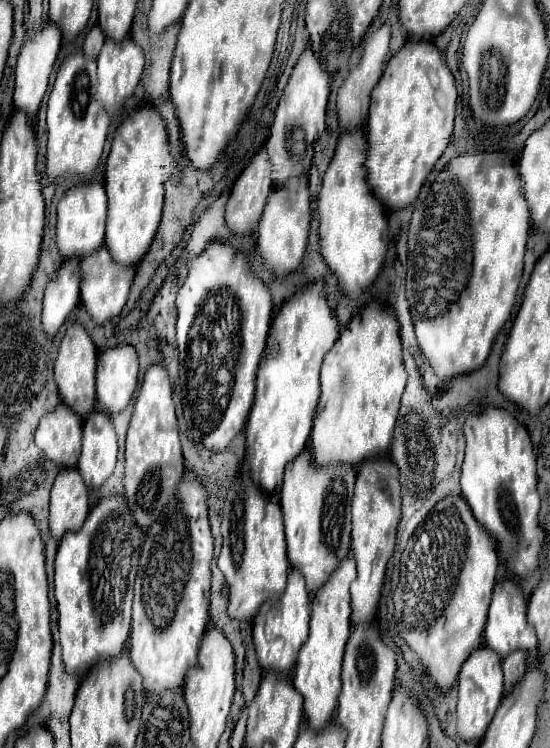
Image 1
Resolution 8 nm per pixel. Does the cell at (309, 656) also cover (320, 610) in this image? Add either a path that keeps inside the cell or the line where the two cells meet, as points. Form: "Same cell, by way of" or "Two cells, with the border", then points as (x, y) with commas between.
Same cell, by way of (318, 656)

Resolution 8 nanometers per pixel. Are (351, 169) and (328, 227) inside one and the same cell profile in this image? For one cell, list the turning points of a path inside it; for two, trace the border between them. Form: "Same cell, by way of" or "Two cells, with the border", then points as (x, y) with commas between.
Same cell, by way of (340, 198)

